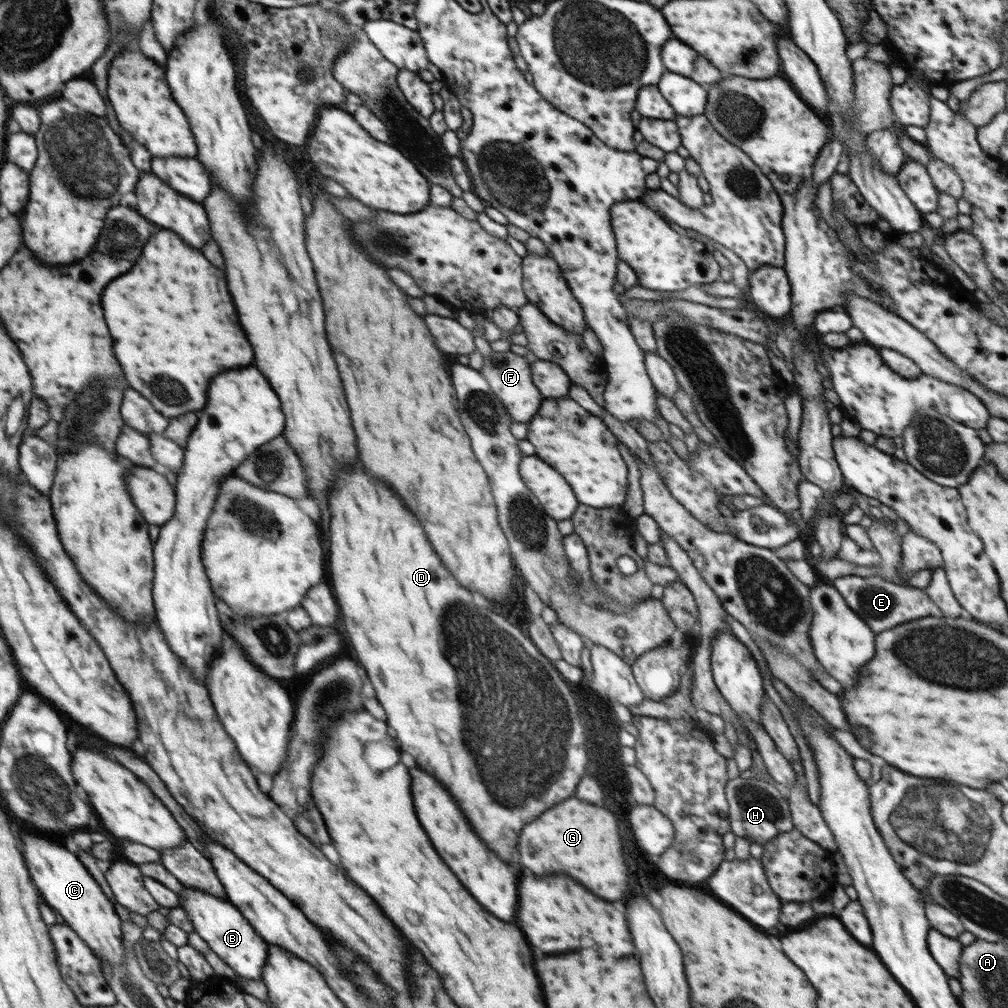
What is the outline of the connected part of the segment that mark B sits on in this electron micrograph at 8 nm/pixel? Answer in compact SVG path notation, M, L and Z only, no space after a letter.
M190 888L178 894L179 906L190 917L194 932L198 933L208 946L233 970L234 974L252 980L262 979L270 957L270 945L257 933L250 921L228 899L212 896L203 889Z

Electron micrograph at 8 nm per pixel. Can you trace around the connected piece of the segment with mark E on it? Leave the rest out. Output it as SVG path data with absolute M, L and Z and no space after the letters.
M857 575L841 576L841 578L836 578L829 583L844 597L856 615L860 616L875 633L890 630L912 620L930 617L932 610L934 610L935 602L926 596L924 589L912 587L909 584L893 584L880 577L861 578Z

